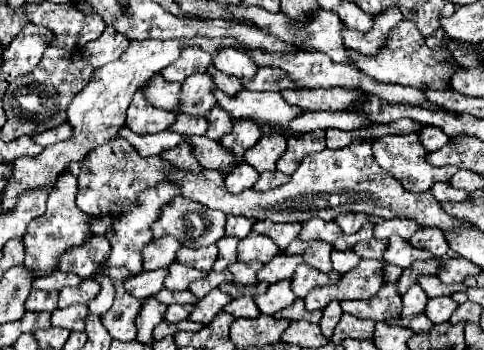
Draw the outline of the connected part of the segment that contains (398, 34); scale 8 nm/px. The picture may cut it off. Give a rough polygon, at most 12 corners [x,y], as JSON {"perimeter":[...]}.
{"perimeter":[[402,19],[374,57],[350,51],[368,77],[450,89],[460,69],[446,47],[426,47]]}

